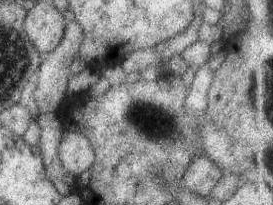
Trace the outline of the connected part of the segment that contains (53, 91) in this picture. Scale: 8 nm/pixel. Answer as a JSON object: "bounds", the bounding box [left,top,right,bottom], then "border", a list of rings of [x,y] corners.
{"bounds":[33,20,83,113],"border":[[[67,20],[61,41],[53,51],[41,55],[34,80],[37,83],[33,95],[37,101],[38,111],[51,113],[58,110],[59,103],[66,97],[69,65],[77,55],[83,41],[83,31],[75,20]]]}

